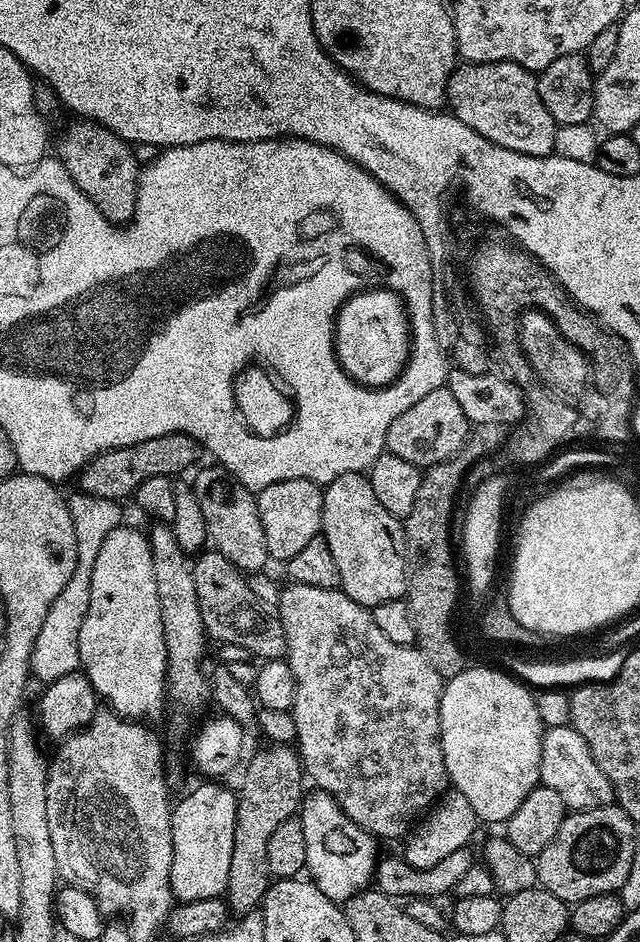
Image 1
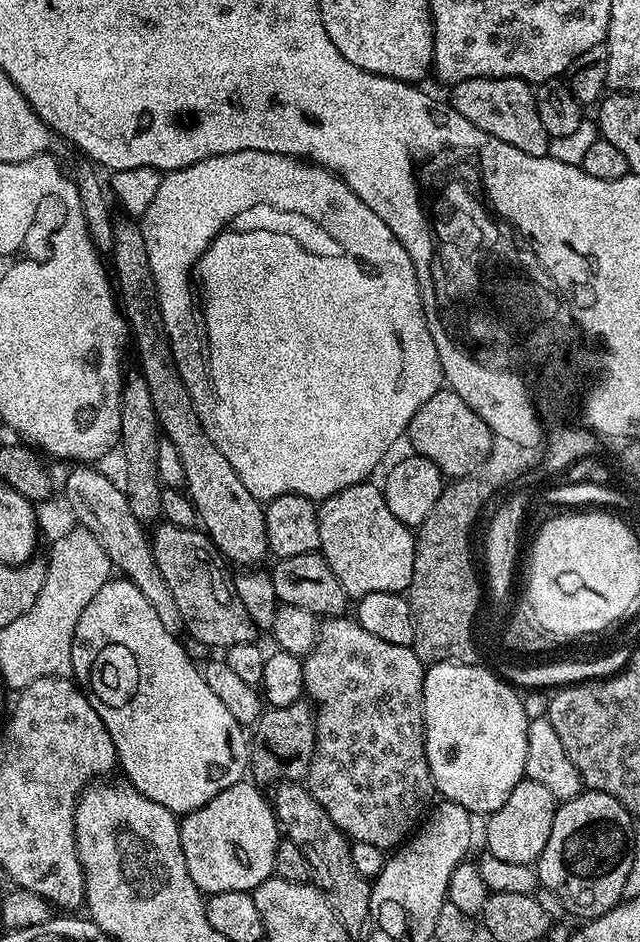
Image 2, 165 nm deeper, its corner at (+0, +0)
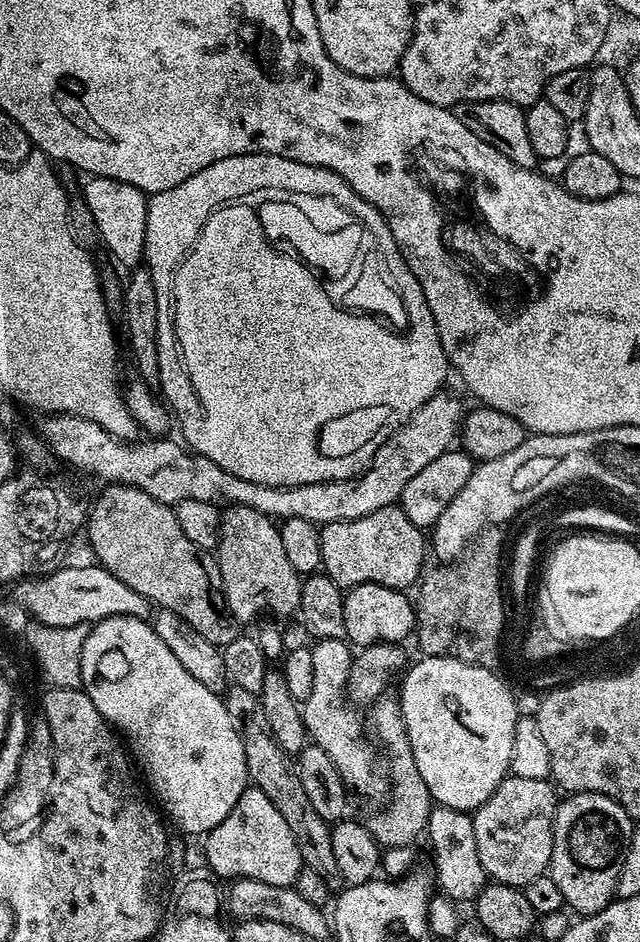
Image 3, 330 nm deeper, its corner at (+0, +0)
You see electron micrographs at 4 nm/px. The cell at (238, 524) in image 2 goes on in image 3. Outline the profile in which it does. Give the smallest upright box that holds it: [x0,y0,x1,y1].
[214,505,302,622]

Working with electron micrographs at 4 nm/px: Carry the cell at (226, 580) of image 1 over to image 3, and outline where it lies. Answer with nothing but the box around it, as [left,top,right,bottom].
[86,484,241,646]

